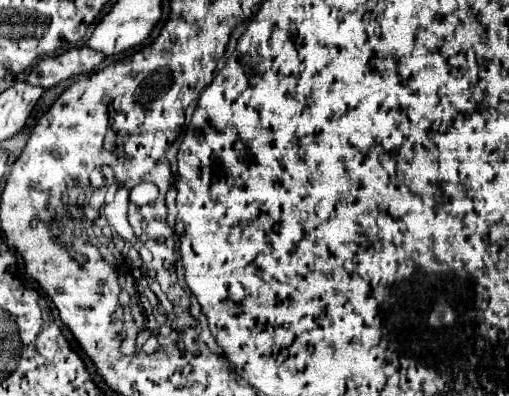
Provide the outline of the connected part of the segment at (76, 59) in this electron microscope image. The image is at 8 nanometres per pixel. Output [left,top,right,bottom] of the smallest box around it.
[25,46,103,88]

